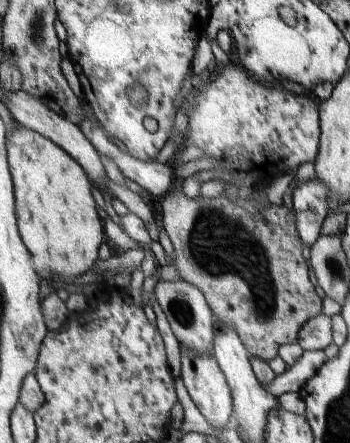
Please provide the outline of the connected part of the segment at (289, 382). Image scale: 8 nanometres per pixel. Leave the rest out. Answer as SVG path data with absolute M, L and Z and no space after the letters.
M306 350L292 367L261 387L275 398L286 392L302 392L303 385L326 360L324 350Z

